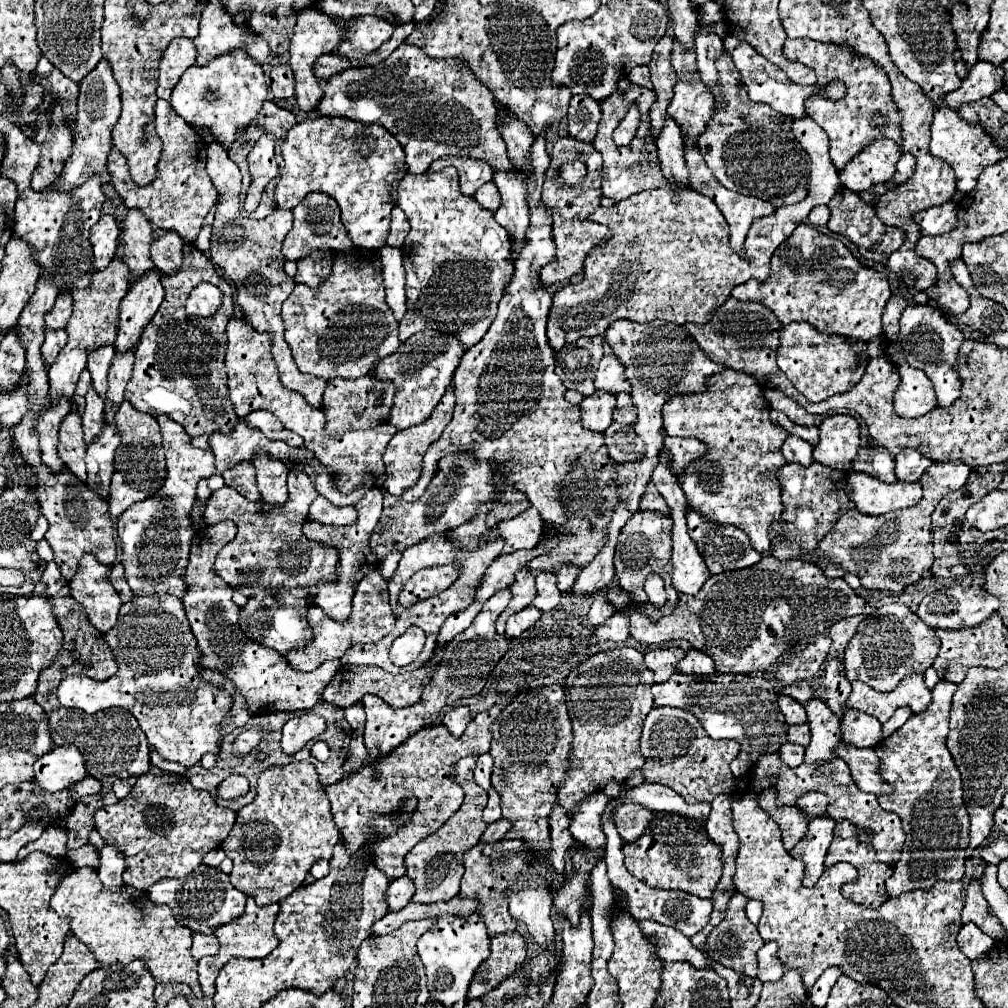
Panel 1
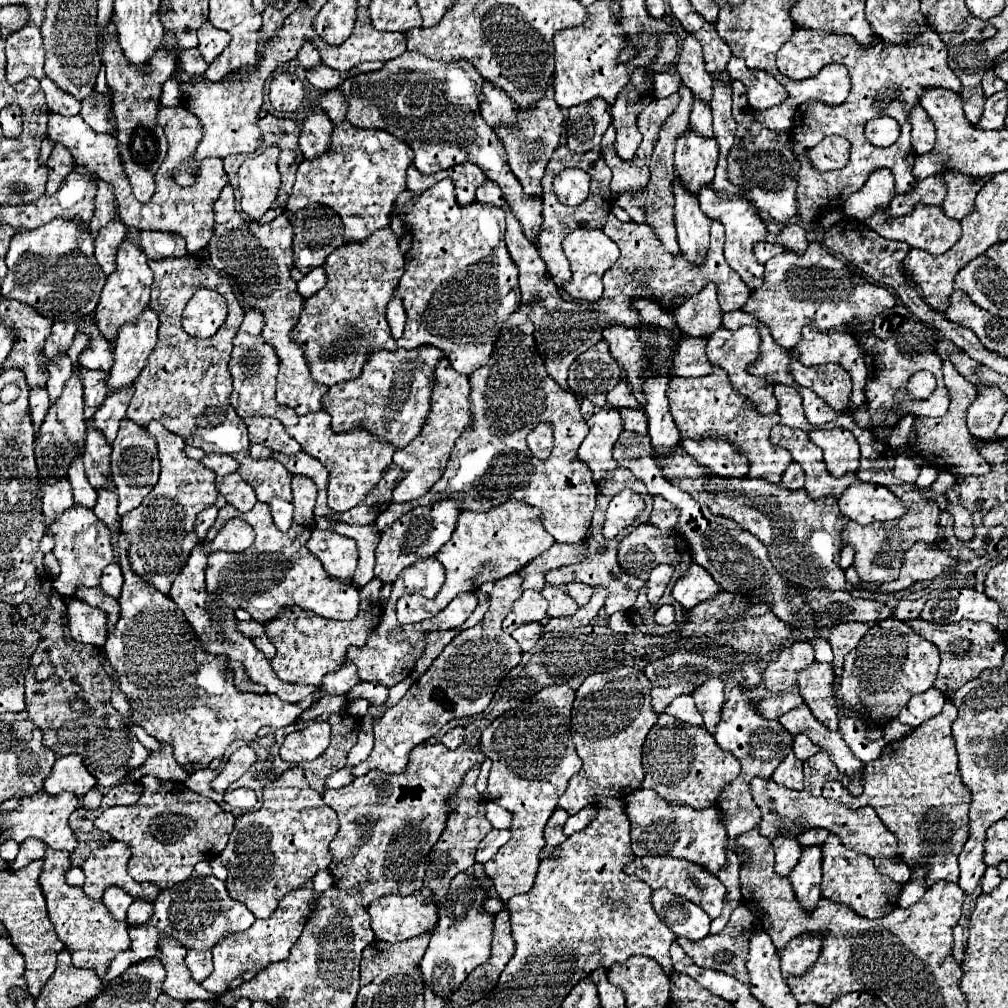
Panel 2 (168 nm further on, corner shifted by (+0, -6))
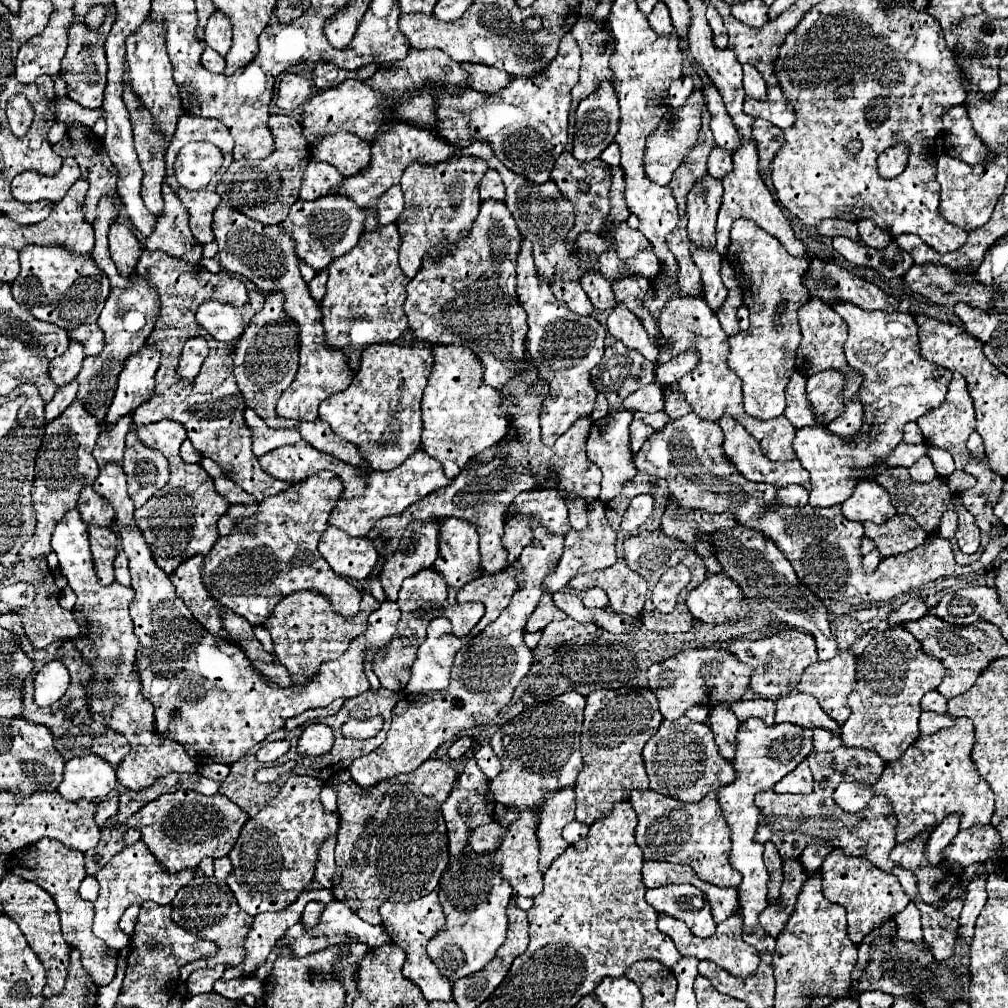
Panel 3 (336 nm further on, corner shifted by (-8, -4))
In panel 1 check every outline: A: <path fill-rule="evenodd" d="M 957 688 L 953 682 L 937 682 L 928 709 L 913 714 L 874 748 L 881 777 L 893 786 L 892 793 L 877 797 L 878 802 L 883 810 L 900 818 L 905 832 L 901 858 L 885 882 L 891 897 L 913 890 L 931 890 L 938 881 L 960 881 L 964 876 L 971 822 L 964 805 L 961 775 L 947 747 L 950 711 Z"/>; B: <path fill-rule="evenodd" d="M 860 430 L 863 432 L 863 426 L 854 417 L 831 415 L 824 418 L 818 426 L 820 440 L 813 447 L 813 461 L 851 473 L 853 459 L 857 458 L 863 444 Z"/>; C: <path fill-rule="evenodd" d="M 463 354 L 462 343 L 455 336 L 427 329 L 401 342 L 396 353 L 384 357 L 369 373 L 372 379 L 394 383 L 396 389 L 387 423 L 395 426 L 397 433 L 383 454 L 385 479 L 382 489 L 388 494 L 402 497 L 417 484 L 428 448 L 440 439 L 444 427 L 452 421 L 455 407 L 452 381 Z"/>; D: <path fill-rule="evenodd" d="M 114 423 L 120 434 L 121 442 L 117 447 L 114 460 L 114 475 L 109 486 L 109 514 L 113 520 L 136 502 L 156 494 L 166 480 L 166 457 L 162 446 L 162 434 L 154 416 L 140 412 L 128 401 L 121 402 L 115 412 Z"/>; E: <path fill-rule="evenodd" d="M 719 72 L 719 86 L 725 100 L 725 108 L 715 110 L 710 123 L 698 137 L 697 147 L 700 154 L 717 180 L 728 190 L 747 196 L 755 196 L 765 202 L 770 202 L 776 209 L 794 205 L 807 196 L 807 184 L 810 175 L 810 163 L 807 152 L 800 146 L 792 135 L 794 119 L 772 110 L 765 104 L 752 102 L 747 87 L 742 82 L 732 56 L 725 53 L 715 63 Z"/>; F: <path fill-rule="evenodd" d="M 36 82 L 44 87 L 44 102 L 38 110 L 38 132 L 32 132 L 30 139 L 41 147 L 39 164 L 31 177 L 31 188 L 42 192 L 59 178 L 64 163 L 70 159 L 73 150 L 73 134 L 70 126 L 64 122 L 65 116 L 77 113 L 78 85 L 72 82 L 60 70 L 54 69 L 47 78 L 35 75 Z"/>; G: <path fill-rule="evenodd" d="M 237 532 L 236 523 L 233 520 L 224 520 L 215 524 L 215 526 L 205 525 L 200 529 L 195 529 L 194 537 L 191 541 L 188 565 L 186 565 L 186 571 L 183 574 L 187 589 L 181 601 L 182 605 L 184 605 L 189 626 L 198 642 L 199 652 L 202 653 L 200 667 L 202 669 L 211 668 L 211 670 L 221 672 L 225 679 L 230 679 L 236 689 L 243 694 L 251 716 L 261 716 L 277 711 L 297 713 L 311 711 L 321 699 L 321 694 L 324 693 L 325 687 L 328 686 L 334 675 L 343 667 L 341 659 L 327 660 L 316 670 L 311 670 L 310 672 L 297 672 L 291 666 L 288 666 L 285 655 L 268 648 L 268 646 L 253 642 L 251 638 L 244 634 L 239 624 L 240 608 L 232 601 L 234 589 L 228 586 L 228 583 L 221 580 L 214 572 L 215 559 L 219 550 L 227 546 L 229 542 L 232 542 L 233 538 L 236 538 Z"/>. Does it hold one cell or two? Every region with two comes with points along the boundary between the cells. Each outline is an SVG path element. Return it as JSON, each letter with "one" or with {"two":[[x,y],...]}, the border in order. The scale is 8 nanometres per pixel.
{"A":"one","B":"one","C":{"two":[[451,383],[425,420],[397,430]]},"D":"one","E":"one","F":"one","G":"one"}

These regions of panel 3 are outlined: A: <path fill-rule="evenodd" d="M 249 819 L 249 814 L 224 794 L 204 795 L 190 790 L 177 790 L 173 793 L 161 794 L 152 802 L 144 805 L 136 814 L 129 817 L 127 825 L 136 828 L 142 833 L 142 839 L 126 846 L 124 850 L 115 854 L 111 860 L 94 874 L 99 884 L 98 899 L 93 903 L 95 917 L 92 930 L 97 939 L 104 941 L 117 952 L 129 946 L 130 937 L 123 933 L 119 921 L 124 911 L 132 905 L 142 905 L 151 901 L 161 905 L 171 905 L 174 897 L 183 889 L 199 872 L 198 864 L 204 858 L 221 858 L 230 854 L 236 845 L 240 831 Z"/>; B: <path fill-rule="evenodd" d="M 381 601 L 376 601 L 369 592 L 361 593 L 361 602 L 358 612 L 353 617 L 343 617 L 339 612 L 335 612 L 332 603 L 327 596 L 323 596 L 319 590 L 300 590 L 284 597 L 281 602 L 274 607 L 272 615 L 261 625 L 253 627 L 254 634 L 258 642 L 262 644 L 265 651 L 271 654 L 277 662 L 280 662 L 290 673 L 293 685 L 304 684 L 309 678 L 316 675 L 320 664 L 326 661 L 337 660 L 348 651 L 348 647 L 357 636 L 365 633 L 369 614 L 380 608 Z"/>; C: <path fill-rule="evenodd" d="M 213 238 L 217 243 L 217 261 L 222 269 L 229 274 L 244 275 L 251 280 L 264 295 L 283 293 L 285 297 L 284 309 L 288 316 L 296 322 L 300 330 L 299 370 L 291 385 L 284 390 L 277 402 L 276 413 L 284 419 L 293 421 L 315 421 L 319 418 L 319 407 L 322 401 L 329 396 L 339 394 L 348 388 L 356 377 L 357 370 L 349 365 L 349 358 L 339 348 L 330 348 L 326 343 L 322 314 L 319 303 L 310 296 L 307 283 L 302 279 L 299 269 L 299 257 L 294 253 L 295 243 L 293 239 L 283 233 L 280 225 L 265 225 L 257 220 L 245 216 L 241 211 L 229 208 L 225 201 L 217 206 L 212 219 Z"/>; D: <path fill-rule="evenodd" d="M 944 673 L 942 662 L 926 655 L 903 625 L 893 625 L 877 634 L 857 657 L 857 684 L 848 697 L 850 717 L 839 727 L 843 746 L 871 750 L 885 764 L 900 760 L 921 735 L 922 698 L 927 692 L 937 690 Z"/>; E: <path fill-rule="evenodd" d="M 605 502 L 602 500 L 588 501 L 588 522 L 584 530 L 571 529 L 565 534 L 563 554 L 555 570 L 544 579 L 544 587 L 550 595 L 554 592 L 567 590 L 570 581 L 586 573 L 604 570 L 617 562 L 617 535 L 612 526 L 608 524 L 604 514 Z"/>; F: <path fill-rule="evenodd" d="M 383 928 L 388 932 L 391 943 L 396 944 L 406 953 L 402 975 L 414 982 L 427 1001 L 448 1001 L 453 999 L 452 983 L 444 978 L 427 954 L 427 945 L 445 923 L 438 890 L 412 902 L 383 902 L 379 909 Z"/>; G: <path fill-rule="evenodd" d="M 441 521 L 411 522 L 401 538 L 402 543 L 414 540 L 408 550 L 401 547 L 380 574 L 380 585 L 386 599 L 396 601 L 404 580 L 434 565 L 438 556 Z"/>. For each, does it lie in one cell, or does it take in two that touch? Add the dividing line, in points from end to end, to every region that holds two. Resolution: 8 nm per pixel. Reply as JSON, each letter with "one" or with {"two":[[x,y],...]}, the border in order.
{"A":{"two":[[141,839],[149,851],[172,873],[187,867],[196,868]]},"B":{"two":[[260,625],[270,635],[275,656]]},"C":"one","D":"one","E":"one","F":"one","G":"one"}

